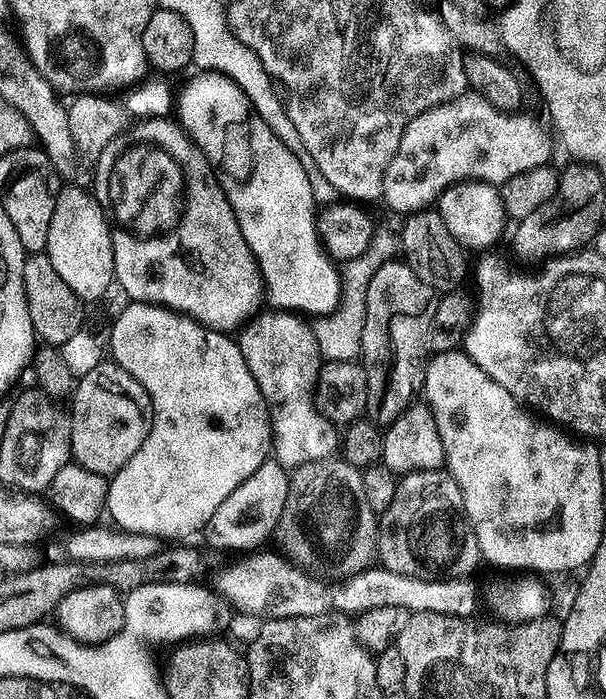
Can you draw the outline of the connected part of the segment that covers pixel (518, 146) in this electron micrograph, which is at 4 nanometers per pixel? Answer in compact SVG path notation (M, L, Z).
M465 94L418 114L418 118L405 126L396 152L384 167L380 182L383 203L388 203L394 211L403 214L423 212L431 209L447 188L464 180L485 180L488 184L499 186L514 174L545 167L551 161L548 160L552 156L551 140L544 138L534 119L515 116L514 113L493 107L483 96Z

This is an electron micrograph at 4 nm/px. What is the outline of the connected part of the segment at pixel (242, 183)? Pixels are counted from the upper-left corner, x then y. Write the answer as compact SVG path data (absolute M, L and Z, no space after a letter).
M201 71L196 75L200 76L194 77L180 94L178 92L178 123L204 155L211 175L230 202L242 238L256 256L260 276L264 279L267 303L273 309L307 314L312 318L327 315L335 309L333 306L338 300L337 265L318 245L315 231L318 203L310 192L310 180L303 164L262 122L233 80L221 72Z

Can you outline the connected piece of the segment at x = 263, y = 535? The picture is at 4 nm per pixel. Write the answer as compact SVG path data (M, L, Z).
M275 459L264 461L246 482L236 487L224 502L222 502L206 525L208 544L212 548L225 548L232 554L244 554L249 550L261 547L264 539L271 537L276 528L276 522L281 514L281 506L285 502L285 490L288 488L289 473Z

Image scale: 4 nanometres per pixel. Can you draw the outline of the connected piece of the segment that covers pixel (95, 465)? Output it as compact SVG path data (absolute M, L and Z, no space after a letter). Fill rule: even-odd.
M115 362L94 366L85 376L79 377L70 397L70 438L72 460L86 470L106 477L115 476L142 446L148 433L146 413L149 411L148 396L137 380Z

